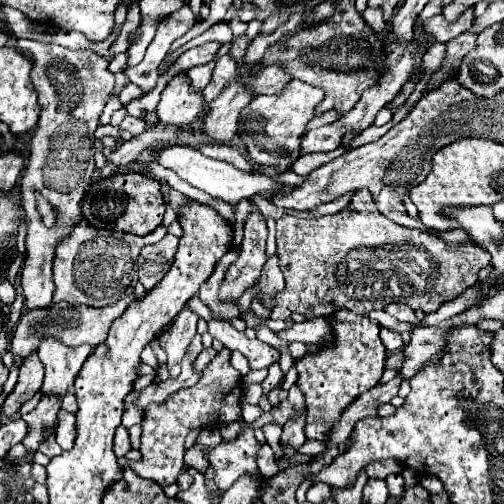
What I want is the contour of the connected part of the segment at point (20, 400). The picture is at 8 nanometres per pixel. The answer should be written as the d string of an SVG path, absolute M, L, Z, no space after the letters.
M34 352L28 358L24 358L24 364L20 366L20 376L18 376L16 388L6 398L6 402L2 406L2 414L4 416L18 414L20 406L40 390L42 380L44 380L44 368L42 368L42 362L38 360L36 352Z

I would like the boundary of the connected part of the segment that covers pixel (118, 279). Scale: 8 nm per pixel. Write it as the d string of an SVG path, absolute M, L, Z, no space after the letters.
M82 220L74 232L56 248L54 258L54 302L66 300L70 304L90 304L92 308L114 304L114 300L122 300L122 296L130 296L134 286L138 284L136 276L136 258L140 248L146 244L154 244L162 240L166 234L166 226L158 226L148 236L122 234L114 230L96 230L86 220Z

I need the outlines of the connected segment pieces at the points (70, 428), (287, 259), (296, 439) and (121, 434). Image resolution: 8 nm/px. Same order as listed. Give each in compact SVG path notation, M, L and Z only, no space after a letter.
M68 412L58 414L58 428L56 428L56 442L62 450L70 450L76 440L76 416Z
M358 190L346 210L334 216L322 218L294 218L290 214L276 222L276 256L286 280L286 288L266 304L286 306L290 312L304 314L308 320L318 316L330 316L338 308L352 310L356 314L368 314L372 310L384 310L392 302L408 304L412 310L436 312L440 304L454 300L478 282L478 272L491 263L490 254L473 244L454 246L414 228L394 224L382 216L368 190Z
M300 414L298 418L286 422L286 424L284 424L284 432L282 432L282 442L284 442L284 446L300 448L300 446L306 442L304 426L306 426L306 414Z
M124 426L116 428L116 436L114 436L114 454L124 460L126 452L130 450L130 438L128 438L128 430Z

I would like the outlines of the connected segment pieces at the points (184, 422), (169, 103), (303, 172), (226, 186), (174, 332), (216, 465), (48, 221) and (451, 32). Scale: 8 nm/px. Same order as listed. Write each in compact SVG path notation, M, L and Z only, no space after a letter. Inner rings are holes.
M224 348L202 372L202 380L194 384L192 388L178 390L176 394L168 396L162 404L150 404L150 408L144 410L142 420L142 446L140 454L142 460L130 462L124 468L134 470L134 474L152 480L160 486L174 484L178 474L182 472L184 464L184 440L186 434L192 428L204 428L204 426L222 426L230 424L234 420L240 420L242 414L242 376L240 372L230 364L230 352Z
M178 74L168 82L166 90L162 92L156 112L162 124L188 126L192 122L202 122L208 108L210 106L204 100L202 92L192 90L188 74Z
M339 147L338 150L328 152L328 154L306 154L306 156L302 156L302 158L292 166L292 170L294 170L298 176L308 176L312 170L320 168L320 166L326 164L328 160L332 160L332 158L336 158L336 156L339 157L340 154L345 154L346 152L346 150Z
M168 146L168 148L162 148L158 152L158 156L156 156L156 162L160 166L176 172L190 186L196 186L196 188L204 190L206 194L210 194L214 198L220 198L220 200L224 200L224 202L228 202L232 206L238 204L242 198L252 198L254 194L278 192L278 188L282 186L282 184L274 182L272 178L268 178L264 174L246 174L246 172L240 172L238 168L234 168L228 162L206 158L196 148L190 148L190 146Z
M184 308L184 310L176 316L170 332L166 332L166 334L160 338L160 346L162 346L162 348L166 350L166 354L168 354L166 366L168 366L170 378L176 378L176 376L180 374L180 360L182 360L182 356L186 354L186 348L188 348L190 340L192 340L194 334L196 334L196 322L198 322L198 316Z
M244 428L244 432L232 440L222 442L210 452L210 462L216 472L216 484L224 492L230 488L240 476L260 476L256 466L256 452L260 450L258 440L254 438L254 430Z
M36 196L36 198L38 198L38 210L40 210L40 214L42 214L44 224L46 224L46 226L54 226L54 222L56 222L56 218L54 218L54 208L52 208L42 196Z
M468 8L456 22L448 22L442 14L440 16L432 16L424 22L424 30L428 32L428 36L432 38L432 42L446 42L450 38L456 38L460 34L464 34L466 30L470 30L472 22L474 22L474 8Z

